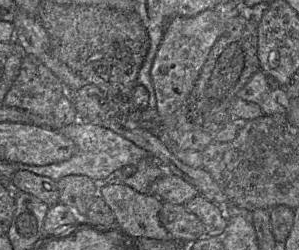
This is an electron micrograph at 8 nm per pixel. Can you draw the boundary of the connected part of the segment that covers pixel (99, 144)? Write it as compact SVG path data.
M77 120L71 125L55 128L75 143L76 151L73 156L66 161L43 166L18 164L18 170L26 170L39 176L48 177L55 182L68 175L83 175L101 184L114 171L126 165L137 166L142 159L150 156L145 149L101 125Z

